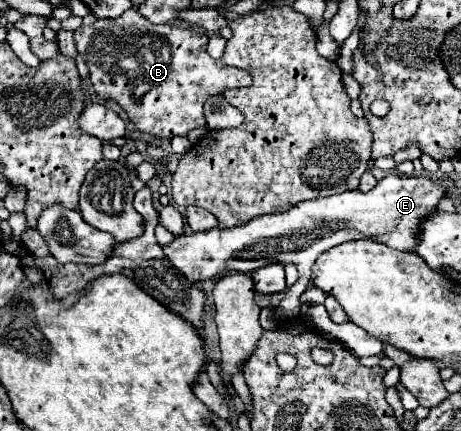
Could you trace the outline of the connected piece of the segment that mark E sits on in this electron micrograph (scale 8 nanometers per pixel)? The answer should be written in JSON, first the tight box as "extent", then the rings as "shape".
{"extent":[164,173,444,321],"shape":[[[392,173],[378,181],[378,185],[368,193],[356,189],[324,199],[310,199],[284,213],[260,215],[240,227],[210,229],[176,237],[168,247],[164,247],[164,253],[192,283],[214,279],[224,271],[252,273],[268,263],[296,263],[300,279],[288,288],[276,311],[276,317],[286,321],[300,313],[298,297],[308,287],[312,265],[320,253],[352,239],[374,239],[392,249],[414,251],[418,223],[436,209],[440,197],[444,197],[444,189],[438,183],[426,177],[404,177]]]}

